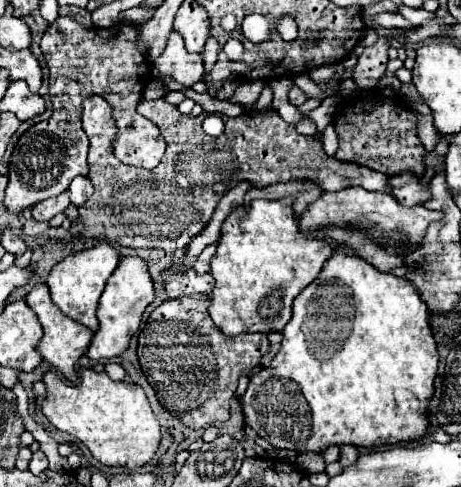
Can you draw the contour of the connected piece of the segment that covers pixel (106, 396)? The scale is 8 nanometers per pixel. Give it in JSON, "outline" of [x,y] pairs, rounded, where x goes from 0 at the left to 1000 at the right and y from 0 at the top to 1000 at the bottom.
{"outline":[[[197,756],[176,760],[171,789],[137,784],[119,764],[102,764],[93,784],[102,793],[93,850],[124,883],[176,903],[206,945],[228,957],[267,957],[275,965],[328,949],[349,908],[349,875],[302,789],[249,784],[228,764],[210,768]]]}

